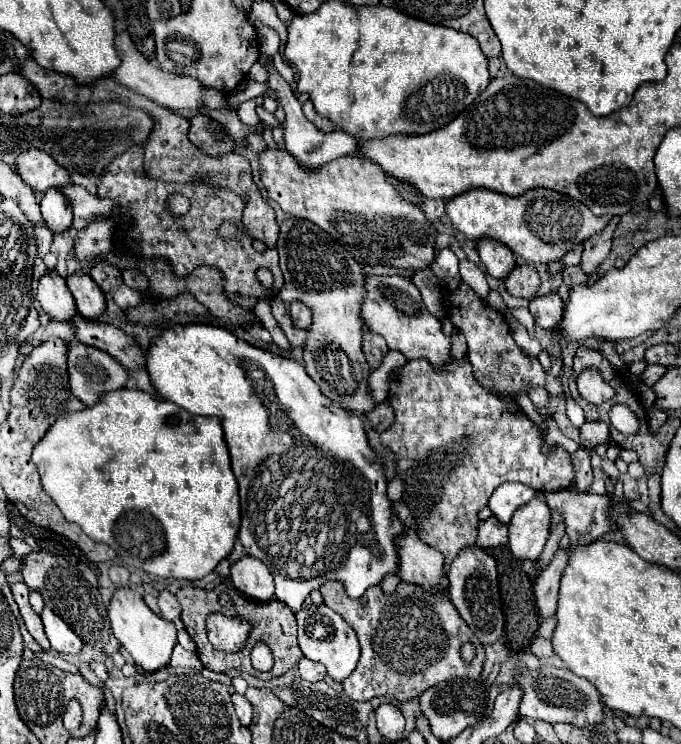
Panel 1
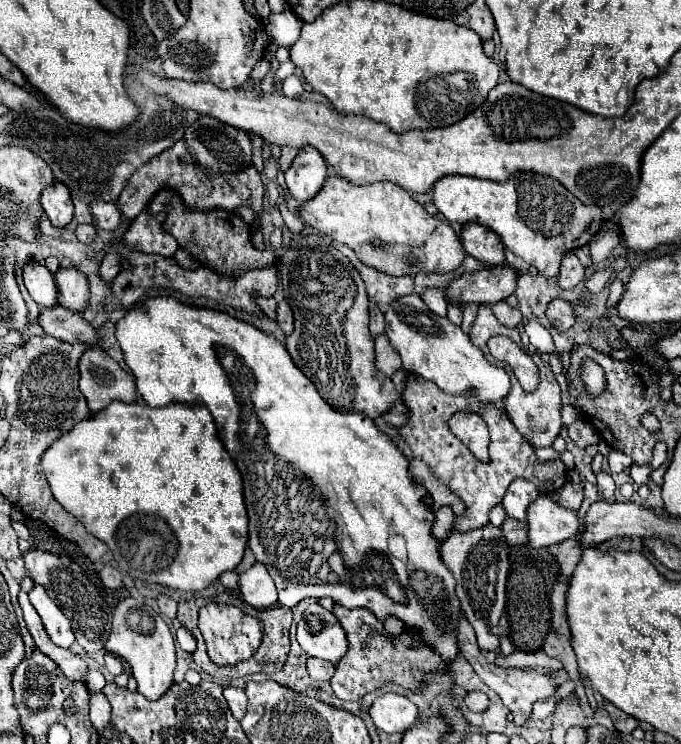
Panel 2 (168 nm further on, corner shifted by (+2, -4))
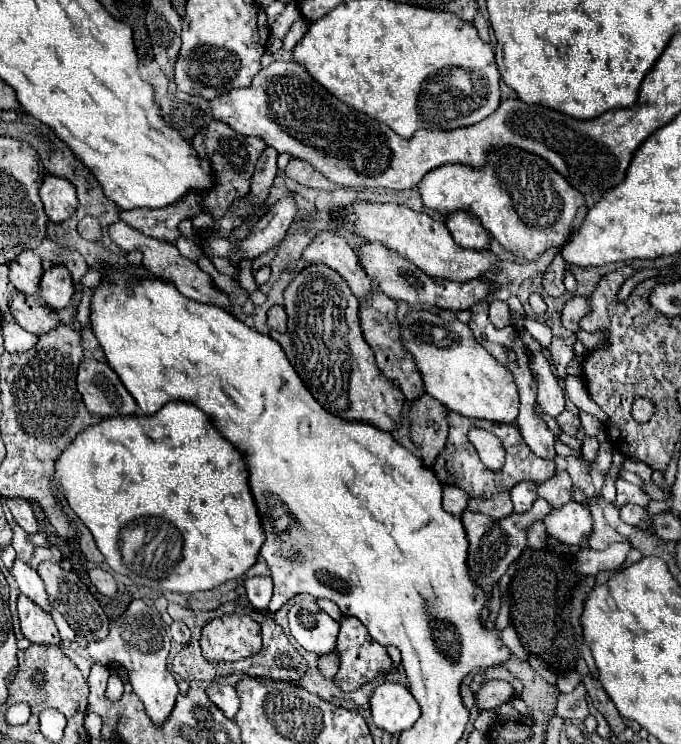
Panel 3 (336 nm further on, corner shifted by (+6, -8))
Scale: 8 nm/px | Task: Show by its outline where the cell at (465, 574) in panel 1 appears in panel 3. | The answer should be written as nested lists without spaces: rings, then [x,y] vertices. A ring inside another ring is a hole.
[[[538,498],[532,506],[532,510],[524,512],[524,514],[512,514],[504,520],[494,520],[490,516],[484,516],[480,512],[468,512],[464,510],[462,514],[462,524],[466,530],[466,538],[468,538],[468,572],[470,578],[480,586],[480,590],[484,592],[492,592],[494,586],[498,584],[498,580],[504,576],[504,572],[508,570],[508,566],[520,556],[522,548],[526,546],[526,530],[530,524],[534,524],[536,520],[544,520],[546,514],[550,514],[552,506],[544,500]]]

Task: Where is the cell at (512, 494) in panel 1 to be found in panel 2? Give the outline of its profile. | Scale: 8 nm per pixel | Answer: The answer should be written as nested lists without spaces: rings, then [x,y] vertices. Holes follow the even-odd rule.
[[[514,480],[502,500],[508,516],[524,522],[528,506],[540,496],[538,488],[530,480]]]

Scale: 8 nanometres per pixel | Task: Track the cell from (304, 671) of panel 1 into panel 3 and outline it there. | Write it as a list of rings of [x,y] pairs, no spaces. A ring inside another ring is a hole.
[[[330,652],[330,654],[326,654],[326,656],[320,656],[320,660],[318,660],[318,670],[322,672],[322,676],[334,678],[336,672],[338,672],[338,654],[336,654],[336,652]]]

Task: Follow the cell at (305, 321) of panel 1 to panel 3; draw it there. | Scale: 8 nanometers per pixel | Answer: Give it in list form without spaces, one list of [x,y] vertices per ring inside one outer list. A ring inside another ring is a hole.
[[[272,306],[268,310],[268,328],[276,332],[286,332],[286,312],[284,306]]]

